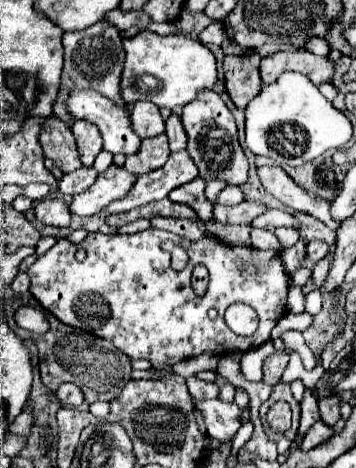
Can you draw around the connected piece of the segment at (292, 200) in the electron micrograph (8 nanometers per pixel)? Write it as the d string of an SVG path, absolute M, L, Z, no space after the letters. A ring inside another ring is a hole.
M261 166L257 168L257 174L261 178L263 188L273 194L279 202L291 206L293 210L299 212L307 212L315 218L319 218L321 222L325 222L331 230L339 228L339 222L335 222L329 214L329 202L325 202L323 198L315 196L315 194L307 194L307 190L299 188L281 166Z

